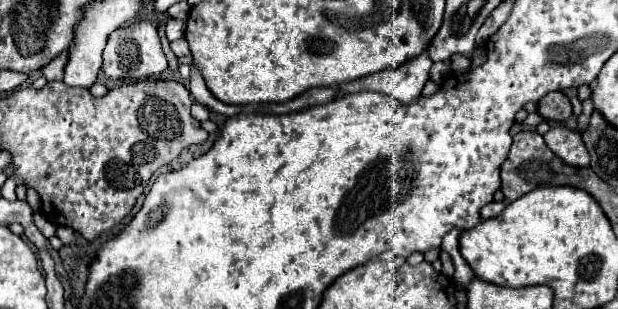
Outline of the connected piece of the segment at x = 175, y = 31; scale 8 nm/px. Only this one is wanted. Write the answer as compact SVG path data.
M170 18L170 20L168 20L168 24L166 24L166 38L168 38L170 42L174 42L174 40L182 38L182 36L184 36L184 26L186 26L184 22Z

